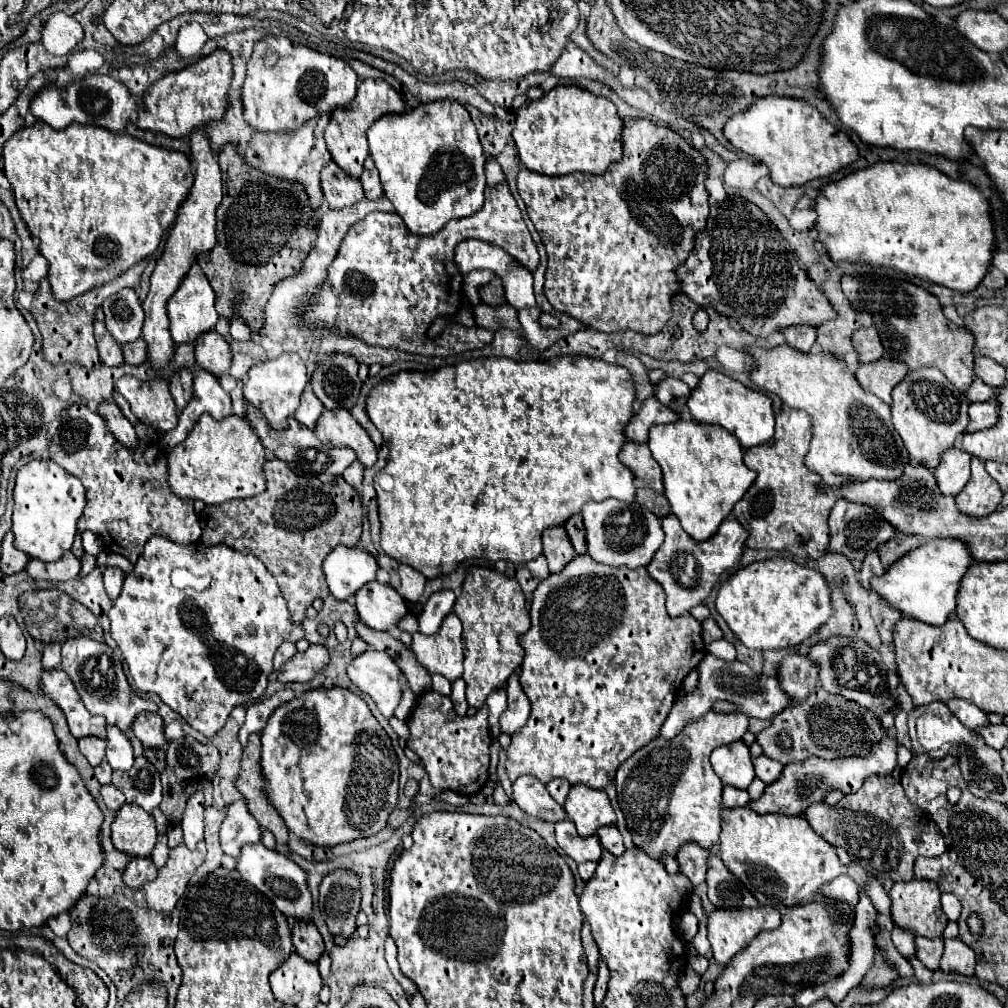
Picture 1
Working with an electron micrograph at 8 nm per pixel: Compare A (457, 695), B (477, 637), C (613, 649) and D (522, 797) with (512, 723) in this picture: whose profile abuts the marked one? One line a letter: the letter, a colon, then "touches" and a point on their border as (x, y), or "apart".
A: apart
B: touches (508, 679)
C: touches (527, 700)
D: apart

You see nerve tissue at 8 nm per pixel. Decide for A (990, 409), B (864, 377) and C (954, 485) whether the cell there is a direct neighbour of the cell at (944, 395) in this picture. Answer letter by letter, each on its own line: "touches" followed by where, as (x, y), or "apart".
A: touches (968, 418)
B: touches (897, 385)
C: touches (940, 458)

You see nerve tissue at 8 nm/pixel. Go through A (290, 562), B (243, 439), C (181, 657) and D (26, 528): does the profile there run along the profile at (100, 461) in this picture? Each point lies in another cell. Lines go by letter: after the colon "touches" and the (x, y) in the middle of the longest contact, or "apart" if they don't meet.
A: touches (200, 527)
B: touches (170, 485)
C: touches (166, 537)
D: touches (80, 481)

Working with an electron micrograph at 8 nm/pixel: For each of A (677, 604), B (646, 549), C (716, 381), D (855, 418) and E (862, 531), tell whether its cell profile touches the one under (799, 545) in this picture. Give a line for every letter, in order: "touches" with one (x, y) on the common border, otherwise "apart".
A: touches (744, 527)
B: apart
C: touches (768, 442)
D: touches (809, 447)
E: touches (828, 523)

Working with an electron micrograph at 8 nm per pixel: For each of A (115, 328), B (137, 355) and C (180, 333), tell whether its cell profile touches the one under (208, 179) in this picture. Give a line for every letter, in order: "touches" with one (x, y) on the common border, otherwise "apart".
A: touches (143, 319)
B: touches (145, 347)
C: touches (168, 301)

